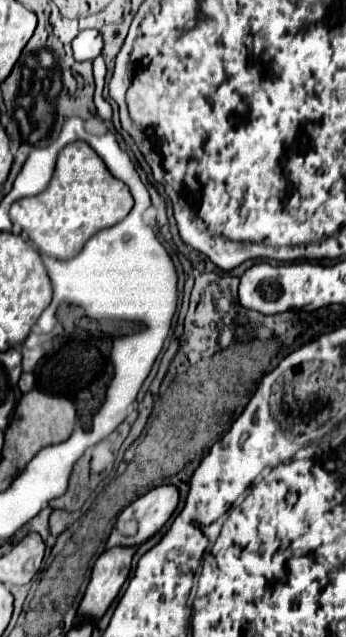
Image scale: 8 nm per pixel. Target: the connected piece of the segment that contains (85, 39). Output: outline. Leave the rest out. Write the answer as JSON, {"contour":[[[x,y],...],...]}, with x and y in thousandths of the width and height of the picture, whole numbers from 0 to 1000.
{"contour":[[[251,46],[251,49],[234,49],[217,61],[211,61],[211,83],[217,83],[217,93],[223,96],[269,96],[286,83],[292,83],[292,74],[298,74],[298,61],[292,61],[292,52],[275,49],[275,46]]]}

